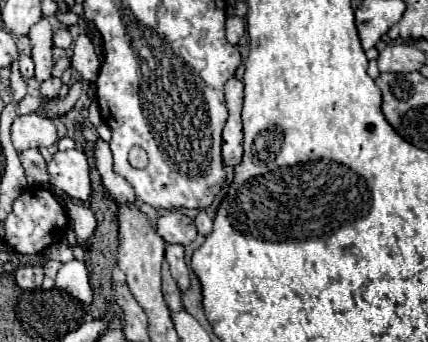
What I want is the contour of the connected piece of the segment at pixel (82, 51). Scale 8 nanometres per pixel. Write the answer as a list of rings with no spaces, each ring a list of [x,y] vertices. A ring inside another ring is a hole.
[[[81,35],[81,37],[77,39],[77,43],[75,43],[75,53],[73,53],[73,57],[71,57],[71,65],[73,65],[73,69],[75,69],[83,79],[87,79],[87,81],[91,81],[91,83],[97,79],[101,63],[99,63],[99,59],[97,59],[97,55],[95,55],[95,51],[93,51],[93,45],[91,45],[91,41],[89,41],[87,35]]]

